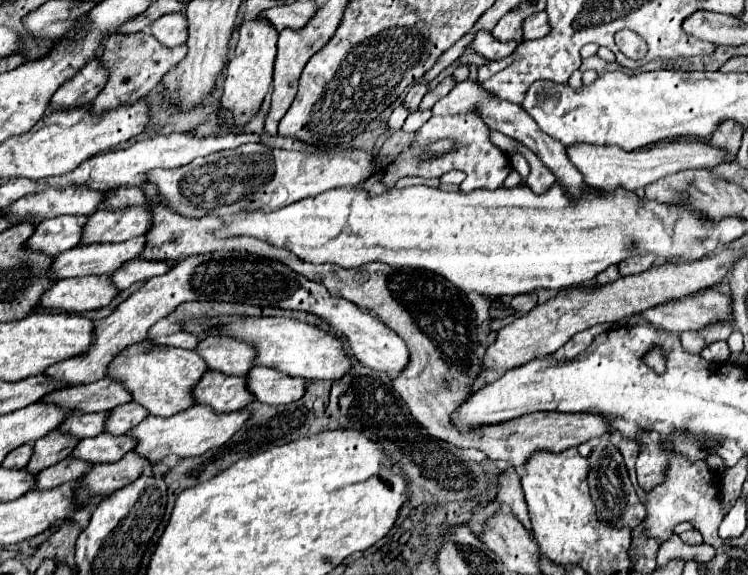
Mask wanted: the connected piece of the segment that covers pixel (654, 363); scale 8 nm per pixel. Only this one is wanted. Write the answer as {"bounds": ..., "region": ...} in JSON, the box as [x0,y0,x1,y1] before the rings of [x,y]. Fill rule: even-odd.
{"bounds":[645,349,665,373],"region":[[[659,349],[649,351],[647,357],[645,357],[645,363],[647,363],[649,367],[653,367],[657,373],[663,373],[663,365],[665,365],[663,361],[665,361],[665,357],[663,357],[663,353],[661,353]]]}

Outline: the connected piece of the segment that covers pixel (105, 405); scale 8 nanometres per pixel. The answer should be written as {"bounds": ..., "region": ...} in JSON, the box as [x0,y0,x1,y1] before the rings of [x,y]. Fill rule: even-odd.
{"bounds":[43,377,133,413],"region":[[[103,377],[93,381],[91,385],[75,385],[43,397],[45,403],[55,403],[61,407],[71,407],[83,413],[97,413],[97,411],[111,411],[115,405],[125,405],[133,397],[119,385],[119,381],[111,381],[111,377]]]}

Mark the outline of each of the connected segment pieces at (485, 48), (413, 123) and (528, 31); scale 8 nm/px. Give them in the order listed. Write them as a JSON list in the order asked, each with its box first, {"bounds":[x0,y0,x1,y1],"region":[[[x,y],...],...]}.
[{"bounds":[471,31,519,61],"region":[[[479,31],[471,43],[471,49],[489,61],[497,61],[503,57],[509,57],[517,49],[517,45],[519,45],[517,41],[503,43],[503,41],[497,41],[489,31]]]},{"bounds":[402,110,431,132],"region":[[[426,110],[424,112],[416,111],[410,114],[402,127],[404,132],[414,132],[423,126],[425,122],[431,117],[431,110]]]},{"bounds":[523,11,549,39],"region":[[[539,11],[531,17],[525,19],[523,23],[523,39],[539,39],[539,37],[545,37],[549,33],[549,21],[547,21],[547,13],[545,11]]]}]

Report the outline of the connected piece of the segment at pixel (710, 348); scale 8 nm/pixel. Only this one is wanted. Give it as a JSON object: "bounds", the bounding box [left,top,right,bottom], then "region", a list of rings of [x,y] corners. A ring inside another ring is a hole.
{"bounds":[701,341,731,361],"region":[[[715,341],[711,345],[707,345],[703,351],[701,351],[701,357],[705,361],[727,361],[731,355],[729,347],[725,341]]]}

